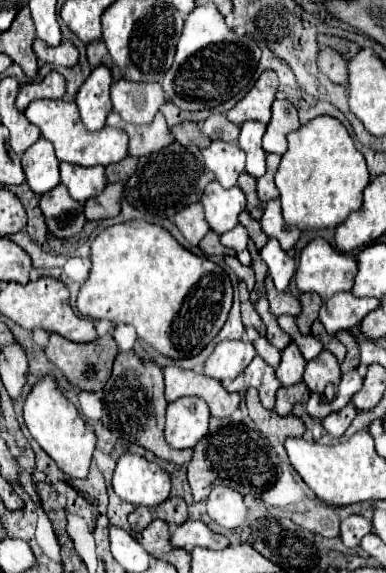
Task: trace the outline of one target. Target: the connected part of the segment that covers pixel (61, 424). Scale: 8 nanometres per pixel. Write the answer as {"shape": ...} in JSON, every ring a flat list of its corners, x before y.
{"shape":[[52,376,40,380,24,402,24,422,32,434,32,438,42,446,42,450,58,464,60,470,74,478,86,478,91,466,96,434,94,430,80,418,78,410,72,402,68,402,62,392,56,388]]}

